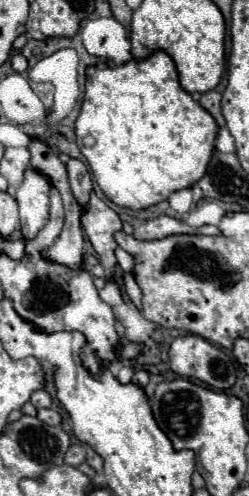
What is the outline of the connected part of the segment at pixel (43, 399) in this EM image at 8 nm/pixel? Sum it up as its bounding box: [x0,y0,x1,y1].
[31,390,51,410]

